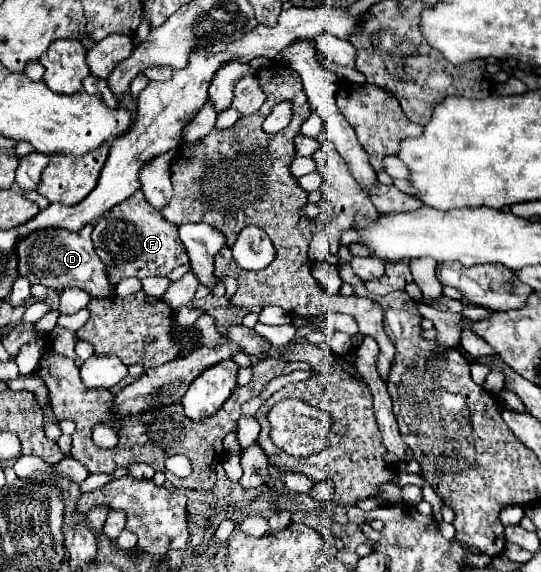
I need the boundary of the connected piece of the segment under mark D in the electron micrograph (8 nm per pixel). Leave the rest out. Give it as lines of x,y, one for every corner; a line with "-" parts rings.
84,226
80,232
68,232
60,228
48,228
40,230
36,234
30,234
18,244
18,272
22,278
26,278
32,286
44,284
52,288
80,288
88,292
90,296
112,296
116,286
110,286
106,280
106,268
102,266
102,260
94,254
94,244
90,240
92,226

